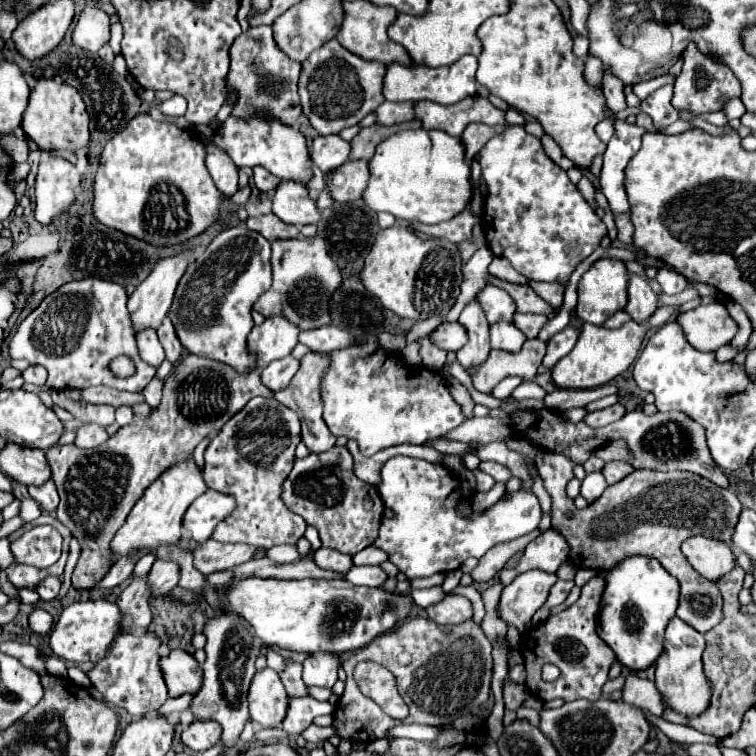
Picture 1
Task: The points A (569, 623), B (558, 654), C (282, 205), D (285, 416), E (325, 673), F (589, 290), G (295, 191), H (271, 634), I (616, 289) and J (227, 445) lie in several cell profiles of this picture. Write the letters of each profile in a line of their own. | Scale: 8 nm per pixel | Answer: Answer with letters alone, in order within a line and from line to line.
A B
C G
D J
E
F I
H

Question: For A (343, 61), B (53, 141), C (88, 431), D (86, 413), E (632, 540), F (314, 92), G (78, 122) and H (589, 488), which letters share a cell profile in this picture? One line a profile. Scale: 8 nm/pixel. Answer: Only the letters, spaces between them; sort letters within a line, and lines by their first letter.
A F
B G
C
D
E
H

